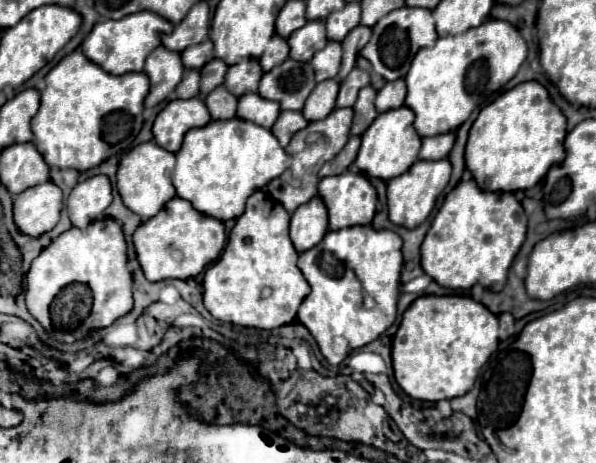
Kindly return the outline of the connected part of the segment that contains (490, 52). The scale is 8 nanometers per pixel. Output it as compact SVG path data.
M488 20L464 34L438 38L432 48L422 48L406 74L406 102L414 114L414 128L420 138L456 132L476 108L482 108L486 96L498 92L510 82L526 60L526 42L510 22Z

